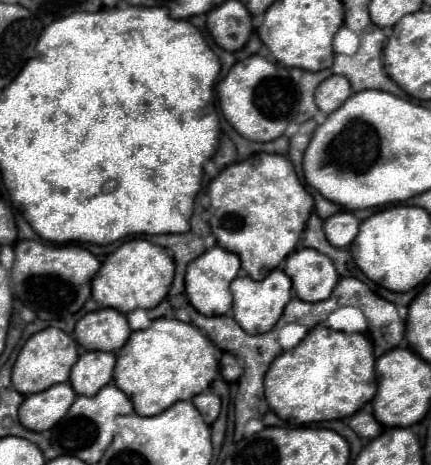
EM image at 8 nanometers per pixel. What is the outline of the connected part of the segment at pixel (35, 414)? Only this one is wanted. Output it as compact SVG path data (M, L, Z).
M59 383L41 393L27 395L19 407L19 421L31 431L47 431L67 413L75 397L69 383Z

